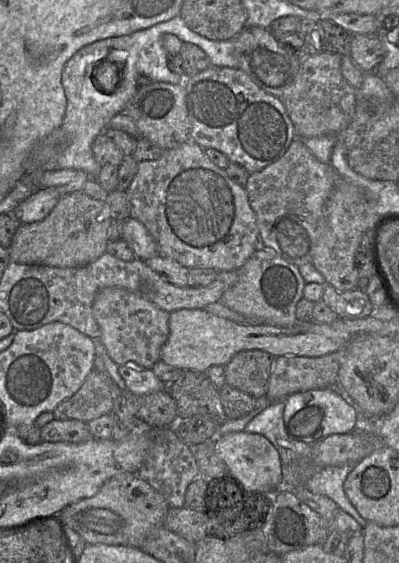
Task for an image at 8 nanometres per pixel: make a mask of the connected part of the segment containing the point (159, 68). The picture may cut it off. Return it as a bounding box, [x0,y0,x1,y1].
[54,16,238,179]

